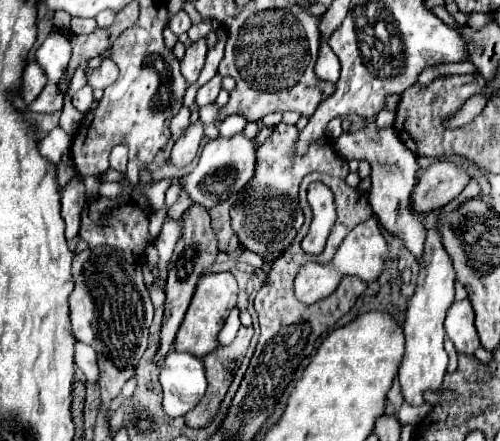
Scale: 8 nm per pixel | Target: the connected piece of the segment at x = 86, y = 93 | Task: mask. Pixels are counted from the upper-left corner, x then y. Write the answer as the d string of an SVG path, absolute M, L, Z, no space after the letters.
M90 85L82 87L82 89L74 95L74 99L72 99L74 107L76 107L80 113L88 113L92 101L94 101L94 97L92 97L92 87L90 87Z

